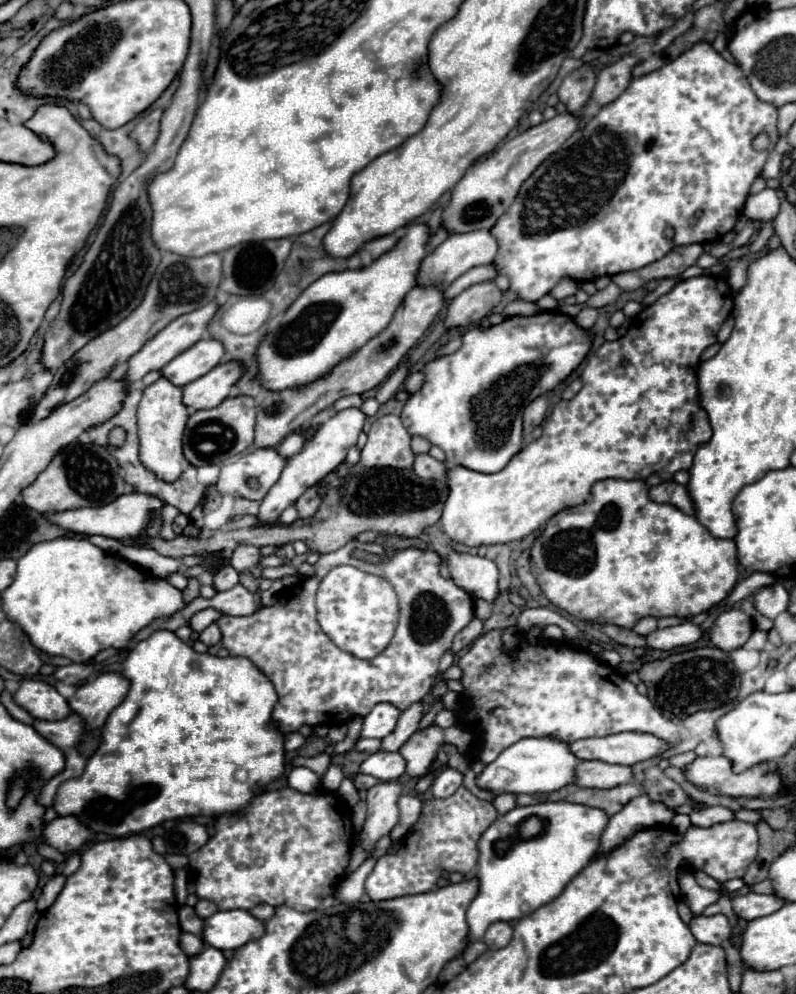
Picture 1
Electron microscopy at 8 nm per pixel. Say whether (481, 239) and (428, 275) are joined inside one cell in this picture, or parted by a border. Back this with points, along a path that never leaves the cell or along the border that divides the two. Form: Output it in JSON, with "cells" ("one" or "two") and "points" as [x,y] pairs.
{"cells":"one","points":[[452,251]]}

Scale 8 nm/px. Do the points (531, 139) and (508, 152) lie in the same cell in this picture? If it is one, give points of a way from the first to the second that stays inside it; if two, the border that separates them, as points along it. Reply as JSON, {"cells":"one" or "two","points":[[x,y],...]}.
{"cells":"one","points":[[518,143]]}

